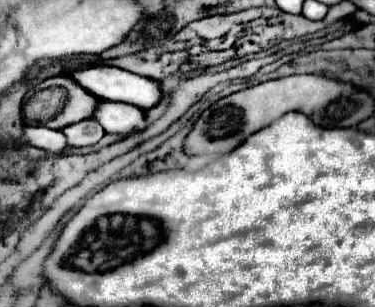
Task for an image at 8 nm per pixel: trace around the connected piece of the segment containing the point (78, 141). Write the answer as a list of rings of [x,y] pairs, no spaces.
[[[85,119],[79,121],[77,125],[69,125],[65,129],[61,129],[69,141],[71,147],[87,147],[87,145],[95,145],[99,143],[99,139],[105,135],[105,129],[101,125],[97,125],[95,119]]]

